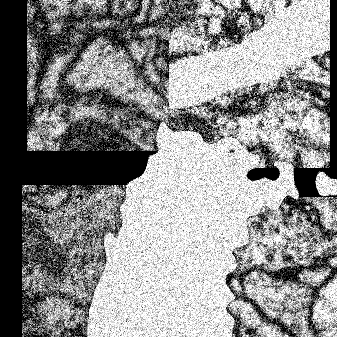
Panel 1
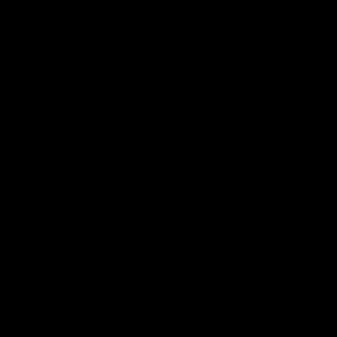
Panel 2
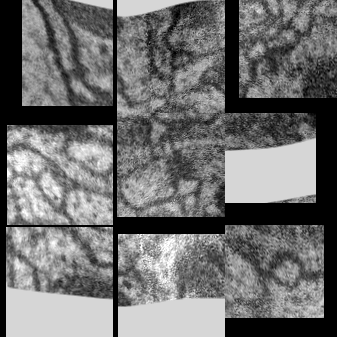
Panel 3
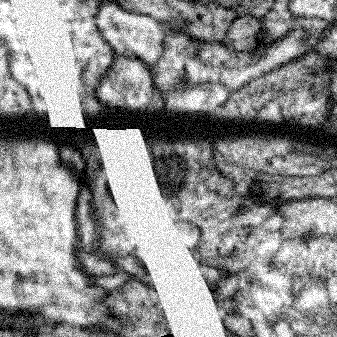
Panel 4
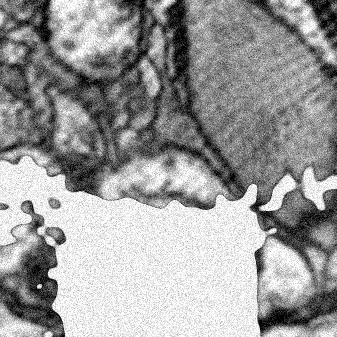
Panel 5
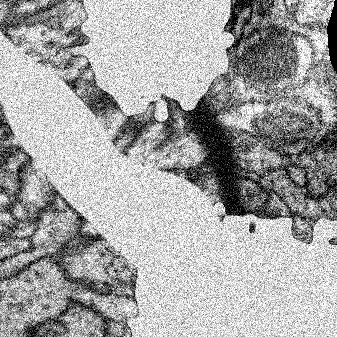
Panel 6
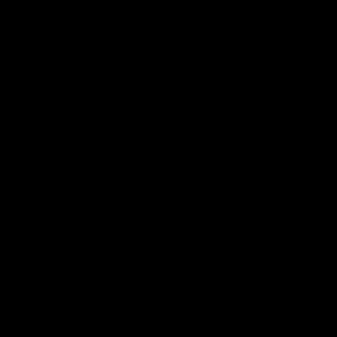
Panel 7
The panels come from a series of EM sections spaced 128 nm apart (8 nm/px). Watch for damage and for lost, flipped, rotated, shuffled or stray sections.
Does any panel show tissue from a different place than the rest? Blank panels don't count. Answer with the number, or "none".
5

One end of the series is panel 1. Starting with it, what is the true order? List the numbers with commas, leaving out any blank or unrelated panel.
1, 6, 4, 3

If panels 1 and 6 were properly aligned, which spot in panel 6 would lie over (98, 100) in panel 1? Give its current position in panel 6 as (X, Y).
(14, 313)

